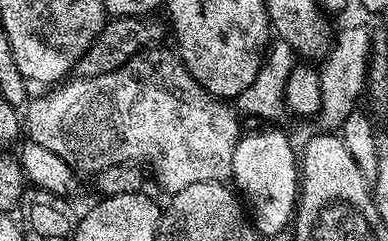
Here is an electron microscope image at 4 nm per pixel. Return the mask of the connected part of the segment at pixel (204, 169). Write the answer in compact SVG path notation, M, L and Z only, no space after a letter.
M149 47L110 74L72 78L53 87L49 96L33 95L22 116L27 139L58 154L80 174L95 174L106 170L106 166L119 164L143 166L168 194L186 190L194 182L227 181L232 175L236 144L242 137L237 109L211 96L171 47L156 47Z

